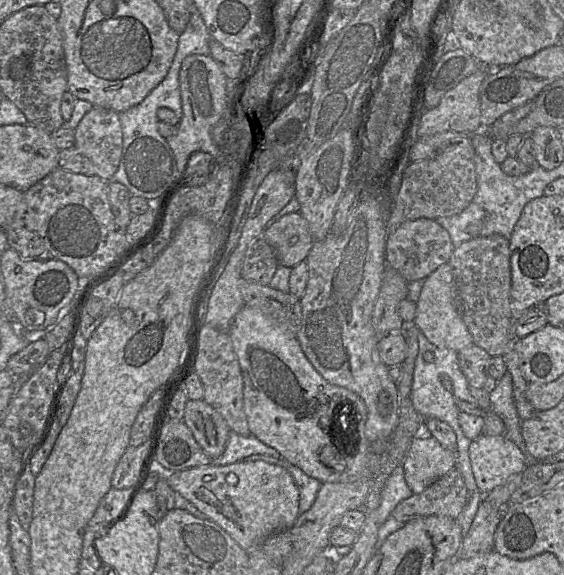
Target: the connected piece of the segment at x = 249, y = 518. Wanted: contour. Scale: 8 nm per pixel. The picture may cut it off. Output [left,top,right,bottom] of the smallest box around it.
[164,460,299,552]

